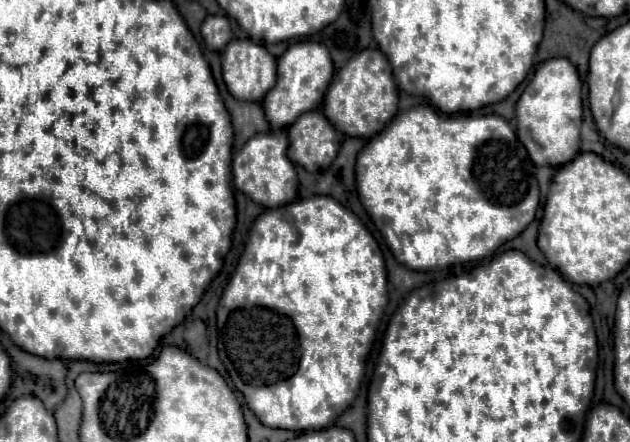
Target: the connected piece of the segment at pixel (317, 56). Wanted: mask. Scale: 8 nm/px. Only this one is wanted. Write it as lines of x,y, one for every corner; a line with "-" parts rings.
315,41
293,43
279,57
277,85
263,99
263,109
265,109
267,121
273,123
273,127
289,127
299,115
303,115
311,109
317,109
327,91
331,75
333,75
333,61
323,43
315,43

